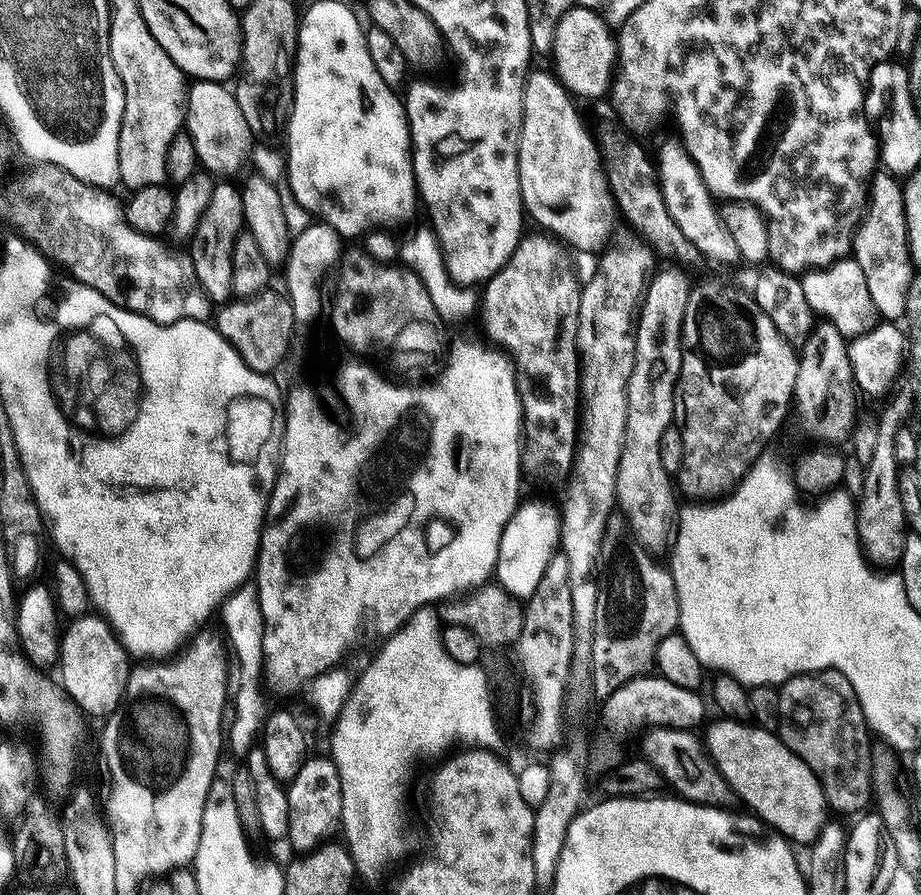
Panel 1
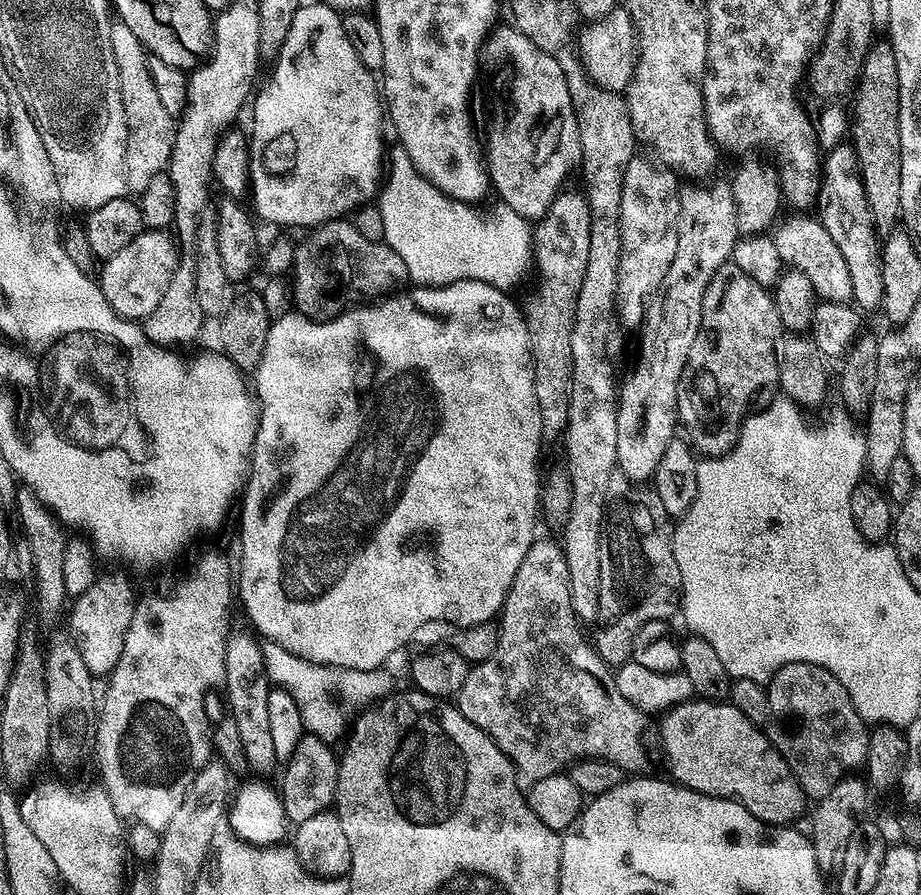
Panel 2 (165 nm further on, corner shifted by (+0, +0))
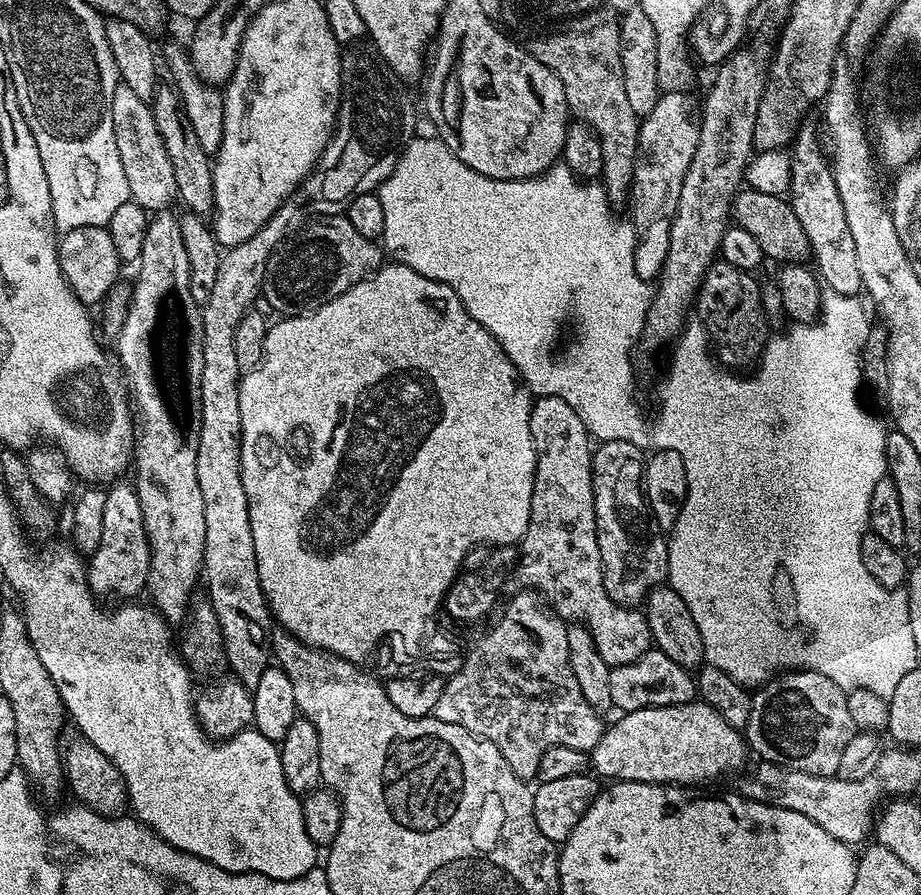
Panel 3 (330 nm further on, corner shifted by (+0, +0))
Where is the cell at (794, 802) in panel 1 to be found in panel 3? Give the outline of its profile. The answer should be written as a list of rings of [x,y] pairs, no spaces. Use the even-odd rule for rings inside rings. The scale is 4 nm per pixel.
[[[703,702],[643,708],[625,712],[619,718],[621,720],[613,724],[611,721],[605,727],[598,746],[594,746],[590,753],[595,775],[605,776],[608,782],[633,780],[647,784],[693,786],[728,776],[731,772],[739,773],[750,757],[741,729],[730,726],[718,710]]]

